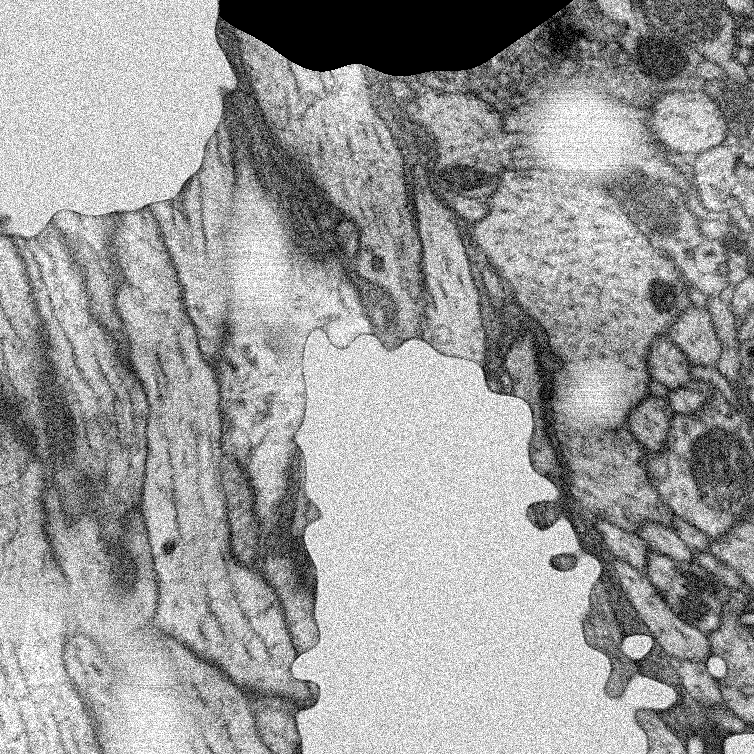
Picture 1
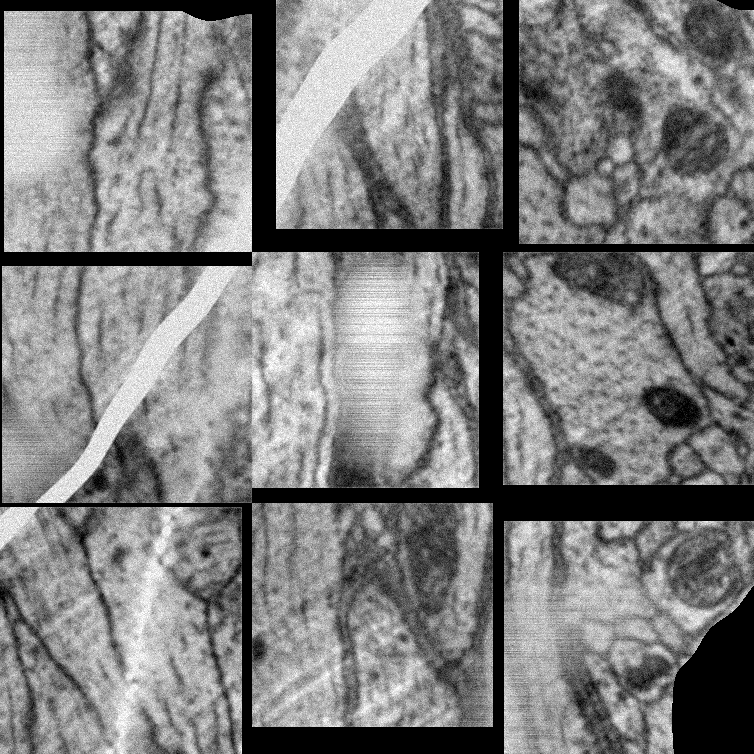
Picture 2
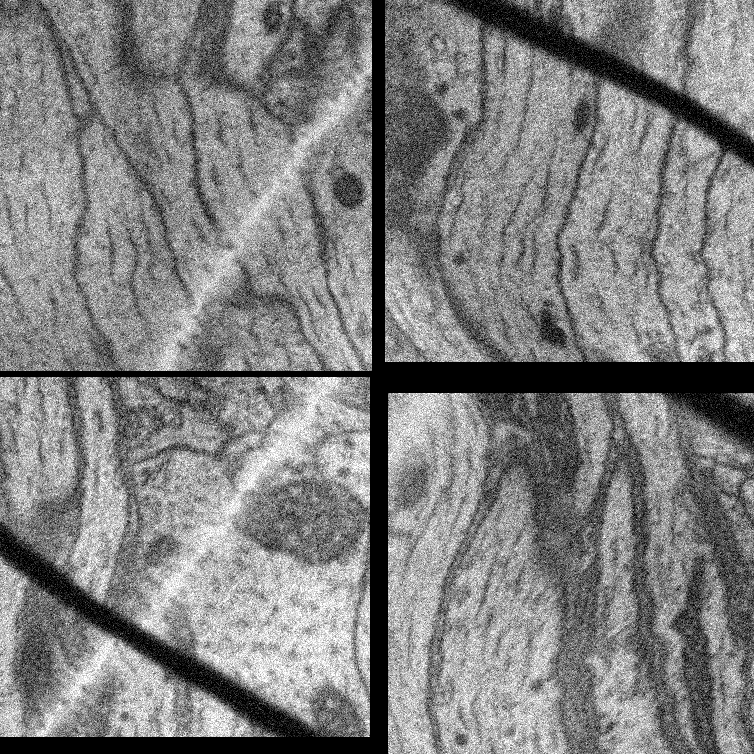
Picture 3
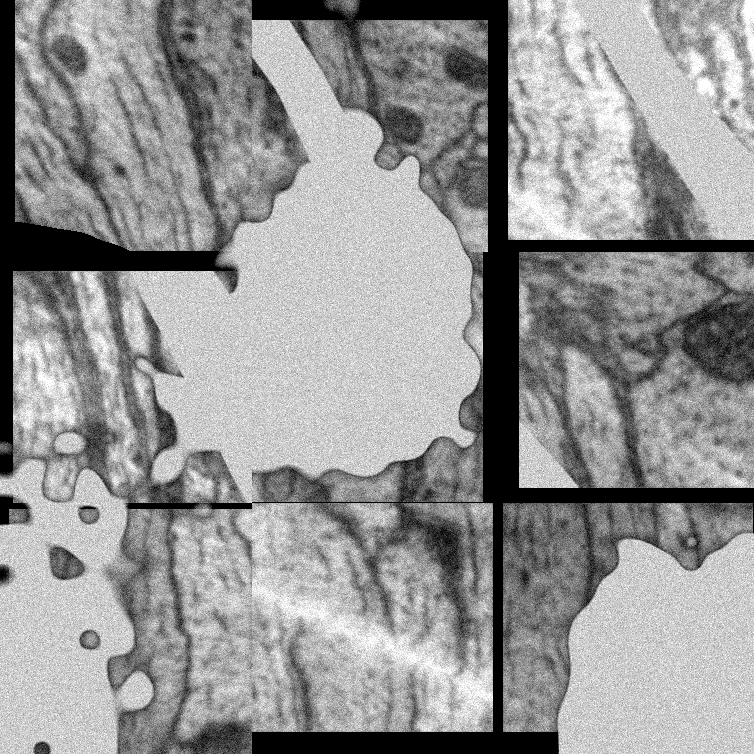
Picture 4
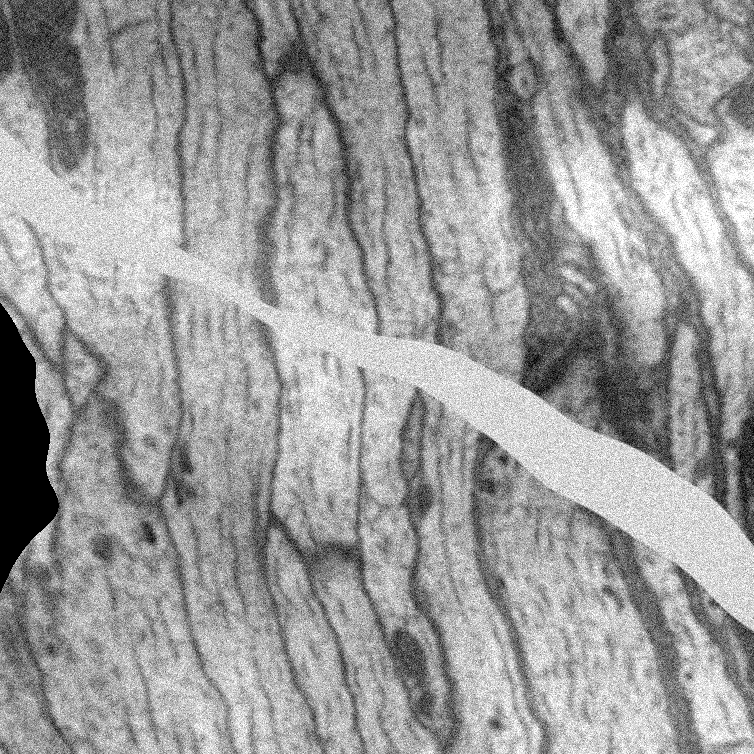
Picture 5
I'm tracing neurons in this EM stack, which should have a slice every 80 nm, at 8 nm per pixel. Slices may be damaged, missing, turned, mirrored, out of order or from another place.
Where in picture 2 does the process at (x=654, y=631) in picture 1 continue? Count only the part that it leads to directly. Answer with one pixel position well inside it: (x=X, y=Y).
(x=626, y=713)

